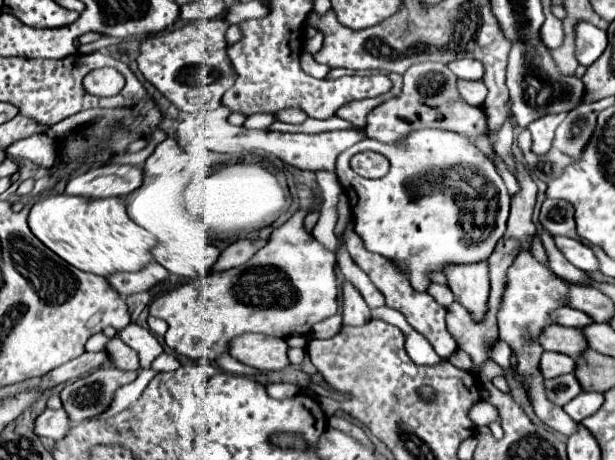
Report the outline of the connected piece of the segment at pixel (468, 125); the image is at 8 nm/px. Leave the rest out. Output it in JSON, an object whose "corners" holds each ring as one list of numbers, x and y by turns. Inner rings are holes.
{"corners":[[417,63,415,67,409,67,403,75,405,83,401,93,395,99,389,99,375,107,371,115,367,117,367,135,371,139,383,141,383,143,399,143,407,139,411,131,435,127,435,129,447,129,453,133,459,133,467,137,469,141,475,141,477,137,487,133,487,117,481,107,473,107,463,101,463,97,457,91,457,75,449,71,443,63]]}

